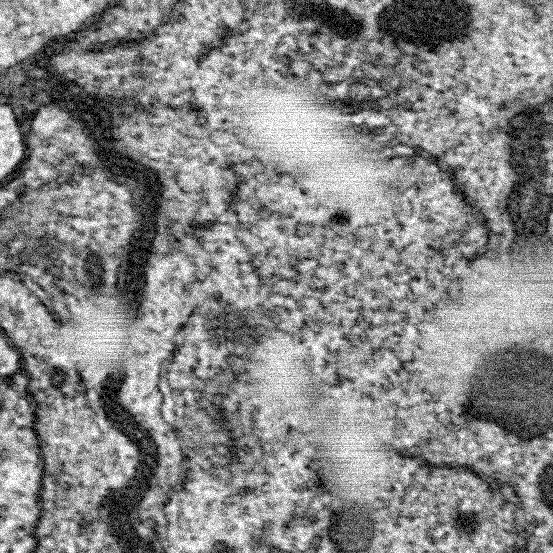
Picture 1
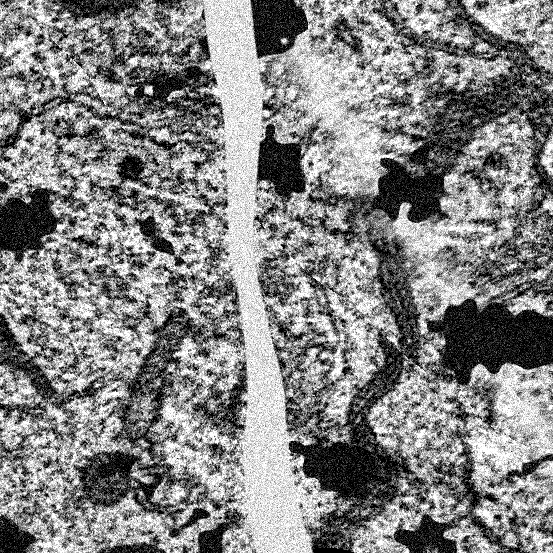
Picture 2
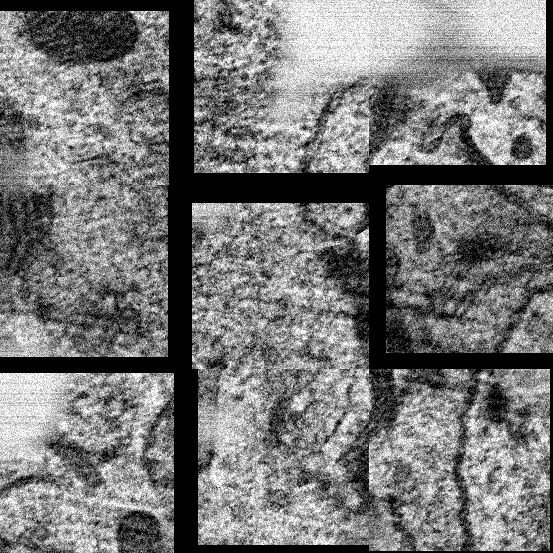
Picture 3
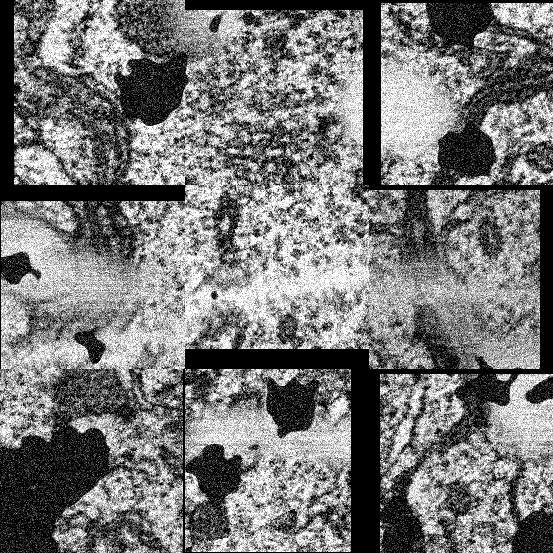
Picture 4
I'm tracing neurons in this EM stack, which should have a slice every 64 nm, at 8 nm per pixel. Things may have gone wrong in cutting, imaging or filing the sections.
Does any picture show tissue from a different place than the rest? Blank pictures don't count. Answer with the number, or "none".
none

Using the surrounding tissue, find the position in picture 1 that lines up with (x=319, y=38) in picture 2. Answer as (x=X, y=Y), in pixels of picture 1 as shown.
(x=241, y=43)

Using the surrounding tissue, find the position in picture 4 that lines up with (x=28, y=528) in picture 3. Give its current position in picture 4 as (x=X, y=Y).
(x=114, y=518)

